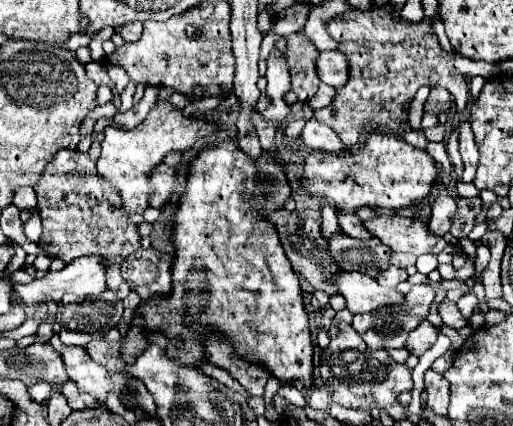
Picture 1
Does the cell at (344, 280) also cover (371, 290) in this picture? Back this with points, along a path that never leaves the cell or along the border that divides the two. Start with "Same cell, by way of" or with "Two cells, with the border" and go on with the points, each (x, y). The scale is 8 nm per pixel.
Same cell, by way of (358, 289)

